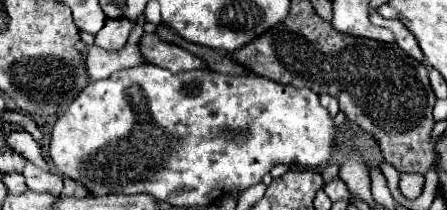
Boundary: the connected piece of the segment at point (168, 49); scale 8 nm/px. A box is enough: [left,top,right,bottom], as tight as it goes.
[139,33,209,73]

